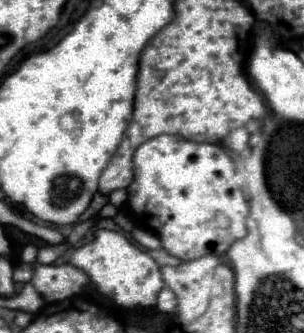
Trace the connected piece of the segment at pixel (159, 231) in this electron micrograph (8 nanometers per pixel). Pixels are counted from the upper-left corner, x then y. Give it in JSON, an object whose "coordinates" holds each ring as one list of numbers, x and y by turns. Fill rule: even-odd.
{"coordinates":[[161,134,135,150,135,180,127,188,129,208,145,218,151,232,157,234,161,246,179,260,193,260,205,254,225,254,229,246,247,234,245,218,249,214,249,202,241,188,235,184,233,160,219,144,197,144,181,136]]}

